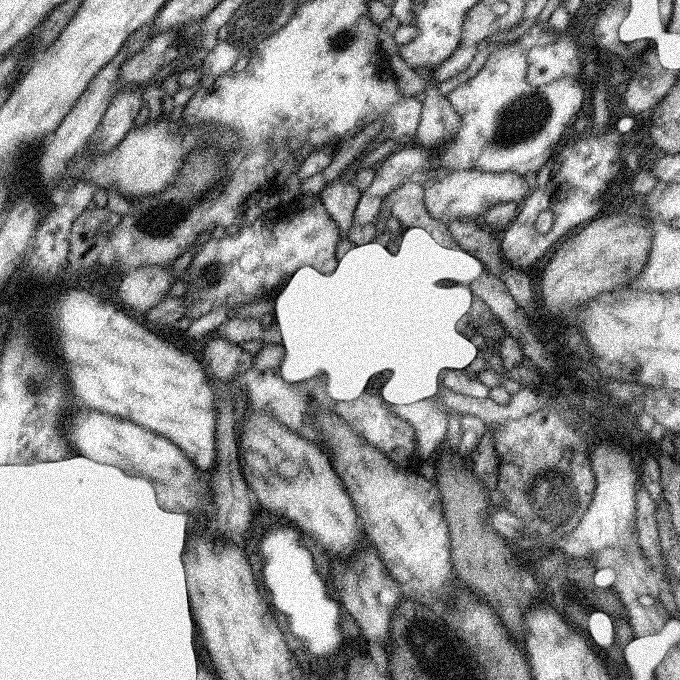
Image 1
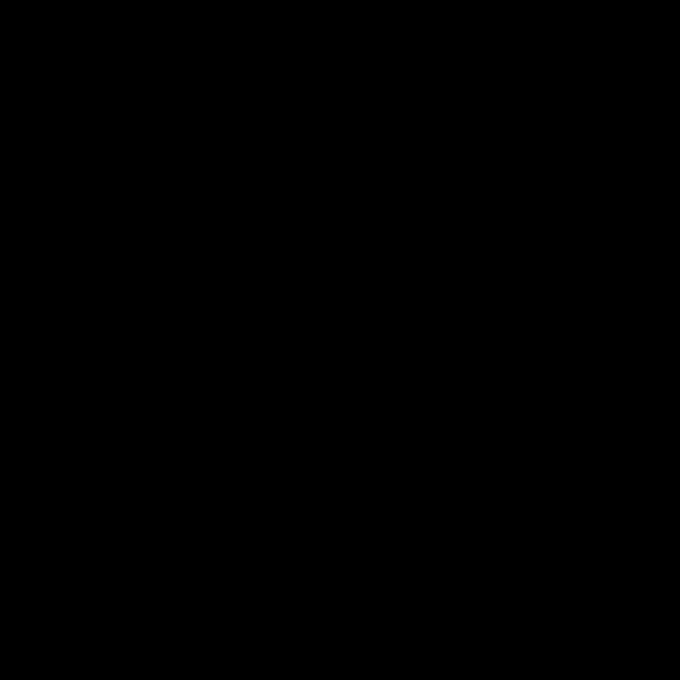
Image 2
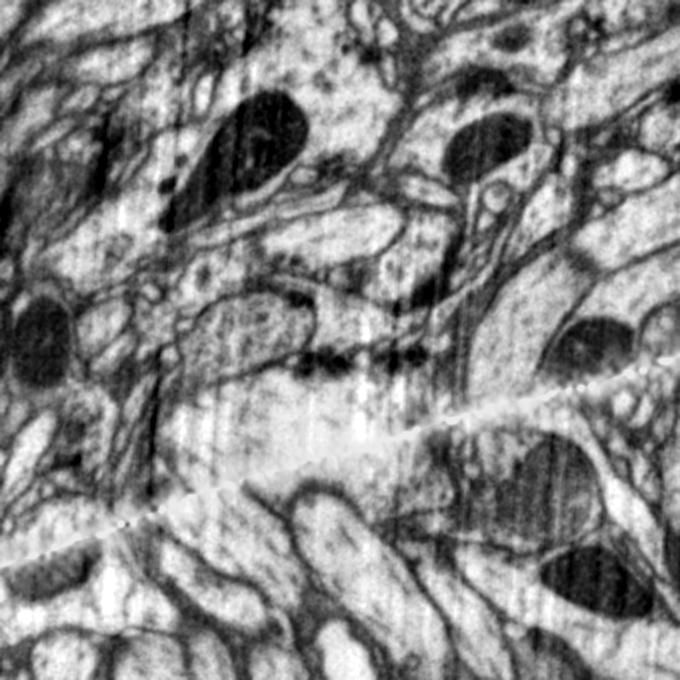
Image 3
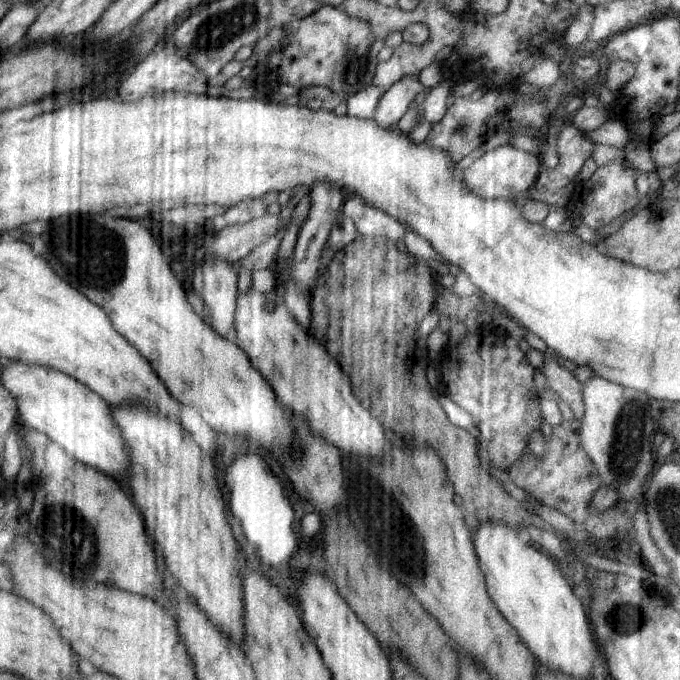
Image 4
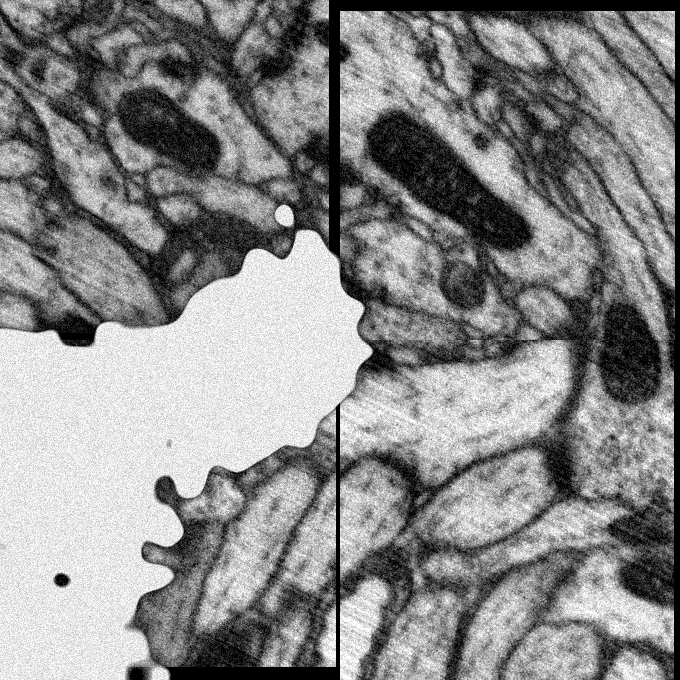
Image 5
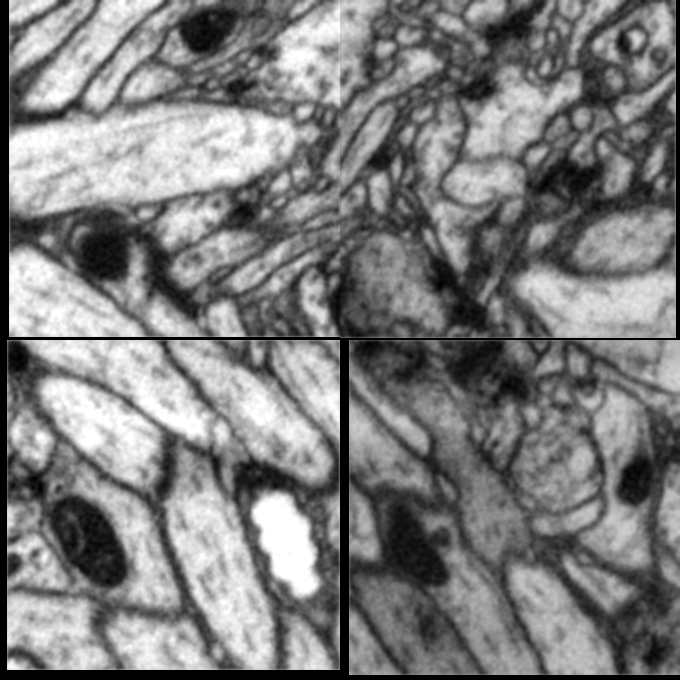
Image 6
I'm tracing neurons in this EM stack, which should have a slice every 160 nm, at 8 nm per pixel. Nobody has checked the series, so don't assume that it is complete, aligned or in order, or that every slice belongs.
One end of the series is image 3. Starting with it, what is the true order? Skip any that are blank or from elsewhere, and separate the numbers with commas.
3, 5, 1, 6, 4

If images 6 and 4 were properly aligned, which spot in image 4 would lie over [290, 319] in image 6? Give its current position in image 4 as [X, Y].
[282, 323]

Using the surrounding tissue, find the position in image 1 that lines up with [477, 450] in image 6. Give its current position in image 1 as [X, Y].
[468, 456]

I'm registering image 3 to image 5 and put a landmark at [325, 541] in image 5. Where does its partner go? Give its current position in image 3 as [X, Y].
[357, 552]

